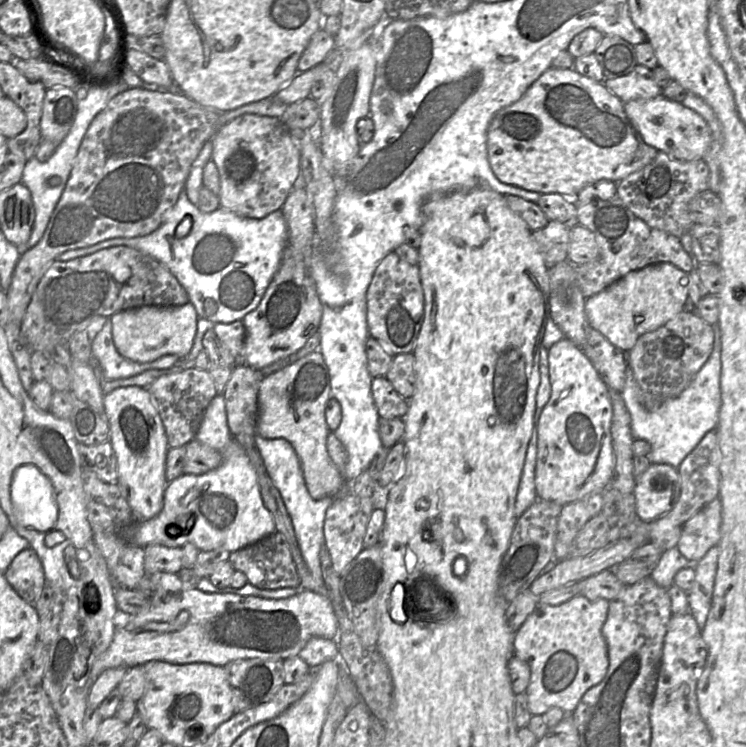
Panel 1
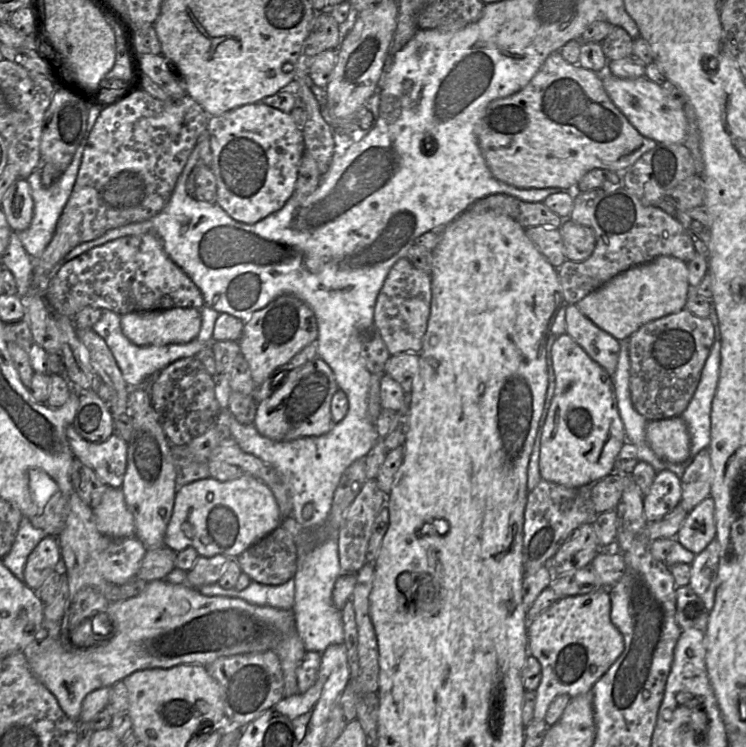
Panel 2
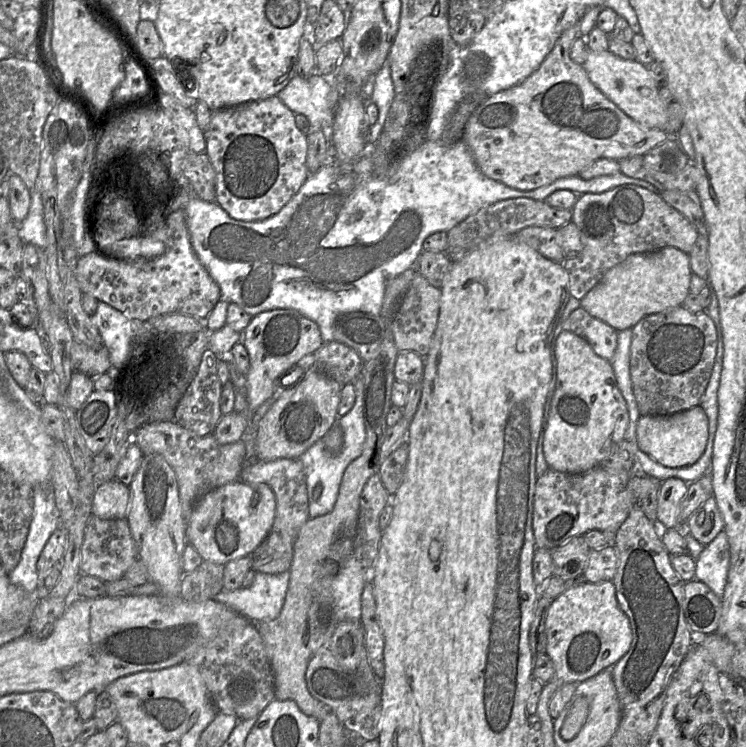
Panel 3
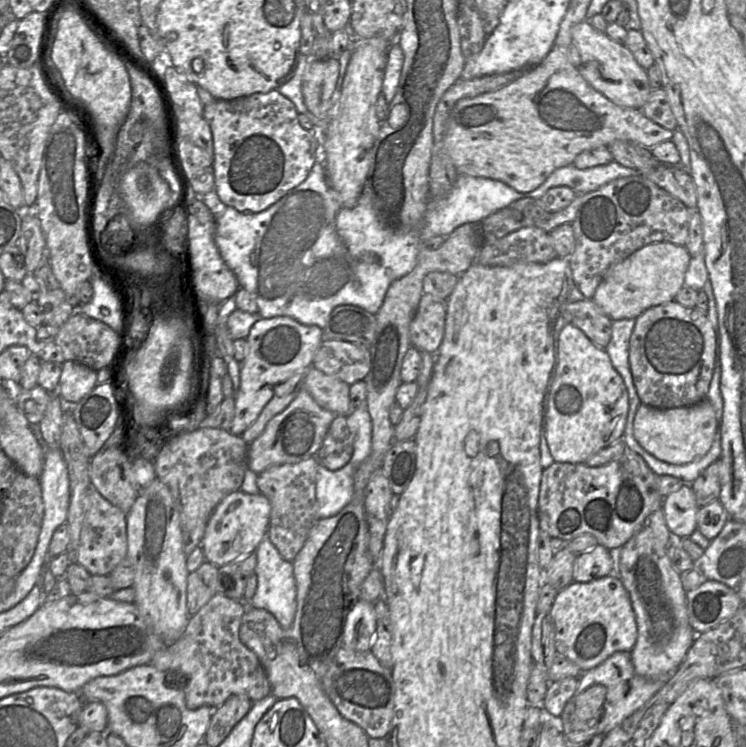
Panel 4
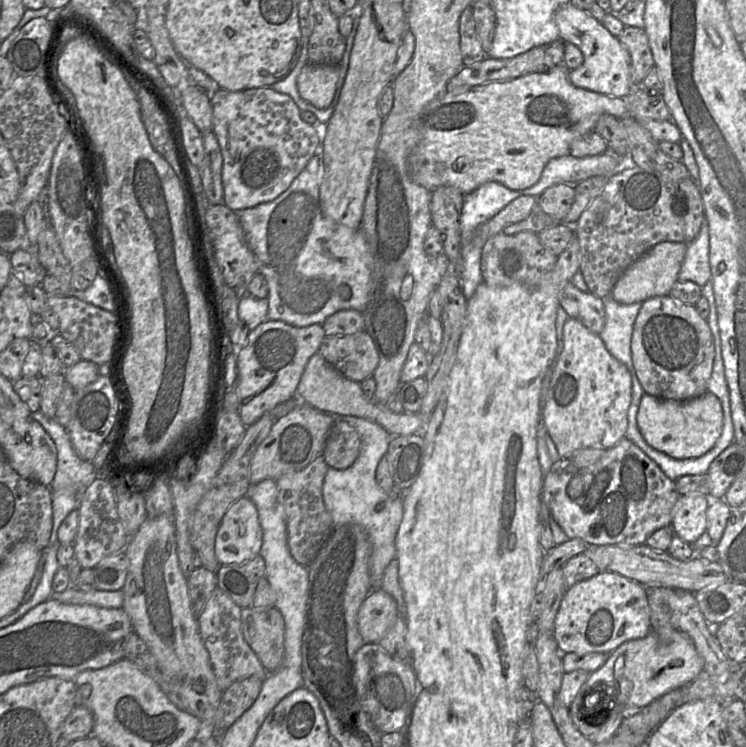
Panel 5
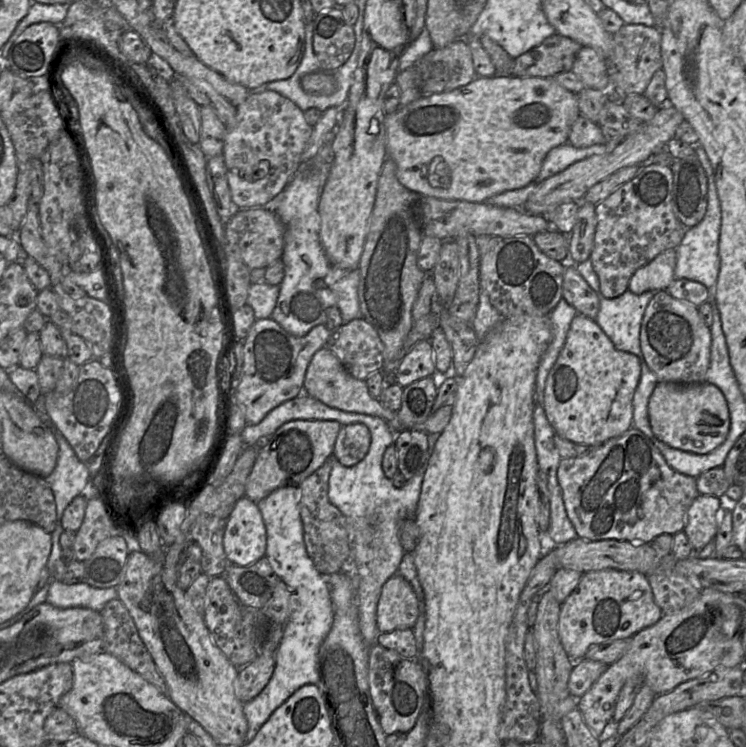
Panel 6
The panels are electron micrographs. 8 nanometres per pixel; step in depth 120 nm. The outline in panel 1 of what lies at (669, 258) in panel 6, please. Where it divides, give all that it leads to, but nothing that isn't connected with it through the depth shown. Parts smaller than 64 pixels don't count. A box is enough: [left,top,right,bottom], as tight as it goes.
[585,262,689,352]

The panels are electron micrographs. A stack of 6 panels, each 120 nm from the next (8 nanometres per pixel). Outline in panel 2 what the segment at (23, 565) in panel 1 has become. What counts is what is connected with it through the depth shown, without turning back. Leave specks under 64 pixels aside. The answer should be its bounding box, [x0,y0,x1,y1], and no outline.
[23,535,63,591]

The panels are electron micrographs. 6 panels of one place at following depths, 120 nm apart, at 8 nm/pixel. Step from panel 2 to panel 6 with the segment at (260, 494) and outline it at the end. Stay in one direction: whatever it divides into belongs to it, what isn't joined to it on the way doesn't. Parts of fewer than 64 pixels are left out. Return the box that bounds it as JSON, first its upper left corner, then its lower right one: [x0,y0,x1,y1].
[223,498,266,566]

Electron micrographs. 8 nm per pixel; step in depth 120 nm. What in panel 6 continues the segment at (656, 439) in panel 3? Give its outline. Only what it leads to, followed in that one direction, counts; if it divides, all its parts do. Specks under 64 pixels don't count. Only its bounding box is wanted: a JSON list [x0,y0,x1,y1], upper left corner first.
[648,382,730,454]

